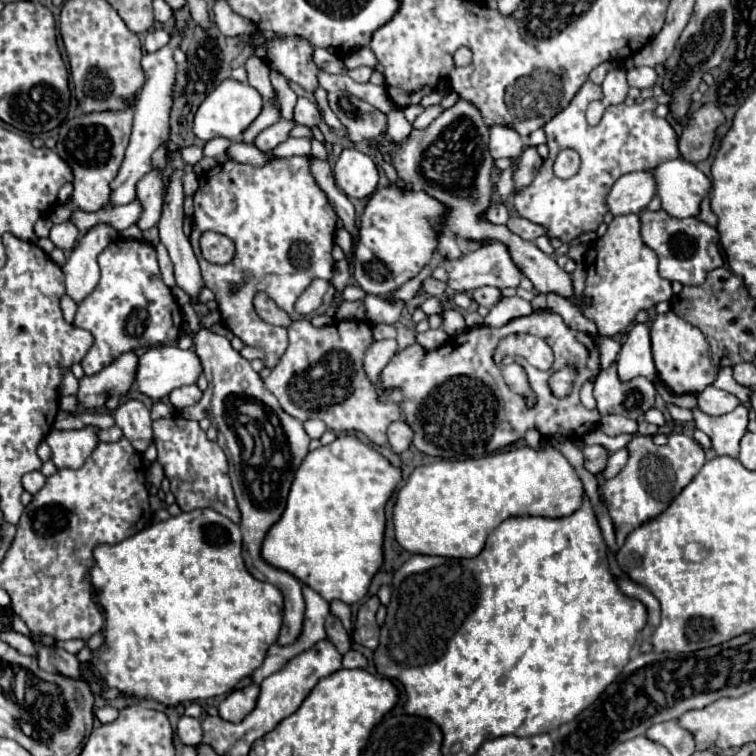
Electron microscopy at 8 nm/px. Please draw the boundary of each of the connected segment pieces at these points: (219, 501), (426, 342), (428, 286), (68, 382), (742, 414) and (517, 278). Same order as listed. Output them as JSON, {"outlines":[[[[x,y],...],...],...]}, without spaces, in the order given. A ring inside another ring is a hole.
{"outlines":[[[[181,416],[161,418],[153,422],[153,436],[157,446],[157,460],[161,462],[165,476],[171,482],[171,492],[175,494],[179,508],[183,512],[191,512],[195,508],[213,508],[215,512],[231,518],[231,522],[239,524],[241,514],[227,474],[227,458],[217,442],[211,442],[205,436],[199,422]]],[[[427,330],[423,334],[417,334],[417,344],[421,344],[425,350],[435,350],[443,346],[449,340],[445,330]]],[[[425,278],[423,284],[421,284],[427,292],[427,296],[435,296],[435,298],[441,298],[445,294],[445,288],[447,284],[441,282],[441,280],[435,280],[435,278]]],[[[65,374],[65,378],[63,378],[63,384],[61,384],[61,394],[65,396],[65,394],[75,394],[79,390],[79,380],[73,376],[73,374]]],[[[743,404],[723,416],[707,416],[699,408],[693,408],[693,420],[695,426],[711,438],[719,456],[739,456],[739,440],[747,432],[747,408]]],[[[489,242],[489,244],[481,244],[477,250],[471,250],[467,254],[463,254],[457,260],[443,260],[441,266],[447,270],[449,274],[449,288],[455,292],[473,292],[475,288],[481,286],[495,286],[495,288],[509,288],[509,286],[519,286],[523,274],[517,270],[517,266],[513,264],[507,248],[499,242]]]]}

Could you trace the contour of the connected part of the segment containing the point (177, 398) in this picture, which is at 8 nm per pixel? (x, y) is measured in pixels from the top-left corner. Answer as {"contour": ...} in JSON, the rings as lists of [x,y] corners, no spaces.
{"contour":[[[191,384],[191,386],[175,388],[175,390],[169,394],[169,400],[173,402],[175,408],[187,408],[187,406],[197,404],[201,396],[203,396],[203,392],[199,390],[199,386],[197,386],[197,384]]]}

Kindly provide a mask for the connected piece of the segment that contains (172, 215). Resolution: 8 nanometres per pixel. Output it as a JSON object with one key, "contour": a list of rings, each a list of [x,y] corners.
{"contour":[[[175,172],[171,176],[171,182],[167,186],[167,194],[165,194],[165,202],[163,202],[163,214],[161,214],[161,220],[157,224],[159,228],[159,236],[161,236],[161,242],[167,246],[169,250],[169,256],[175,264],[175,280],[177,280],[177,286],[183,288],[193,300],[197,300],[197,294],[199,290],[203,288],[203,282],[201,282],[201,274],[199,274],[199,264],[197,264],[197,258],[193,254],[193,248],[189,244],[189,238],[183,234],[183,186],[181,186],[181,176],[185,172]]]}

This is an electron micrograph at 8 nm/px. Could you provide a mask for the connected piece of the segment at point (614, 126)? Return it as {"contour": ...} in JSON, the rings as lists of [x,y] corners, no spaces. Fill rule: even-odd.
{"contour":[[[587,80],[571,100],[571,104],[545,124],[549,156],[539,168],[533,182],[513,194],[513,206],[519,216],[531,220],[533,224],[545,226],[549,238],[559,238],[565,244],[573,242],[589,230],[597,230],[607,212],[605,196],[617,178],[631,172],[653,170],[657,164],[679,156],[677,138],[673,142],[671,124],[665,118],[653,116],[653,110],[657,106],[653,98],[633,106],[607,106],[601,122],[597,126],[589,126],[585,120],[587,106],[591,100],[601,98],[601,86]],[[567,148],[575,150],[581,156],[581,168],[569,180],[561,180],[553,174],[553,162],[557,154]]]}

